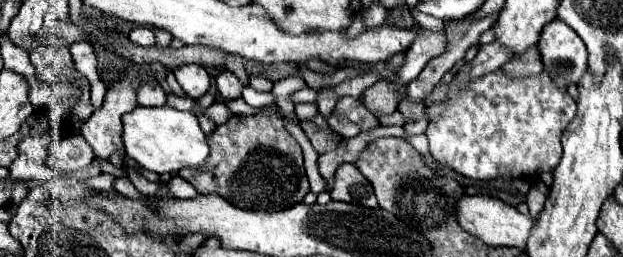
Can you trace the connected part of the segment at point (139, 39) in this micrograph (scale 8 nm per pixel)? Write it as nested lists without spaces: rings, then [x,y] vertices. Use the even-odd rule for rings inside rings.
[[[140,25],[134,27],[134,29],[130,29],[128,39],[130,39],[132,43],[136,43],[136,45],[144,45],[144,47],[150,47],[150,45],[156,43],[156,39],[154,39],[154,31],[152,31],[150,27],[140,27]]]

